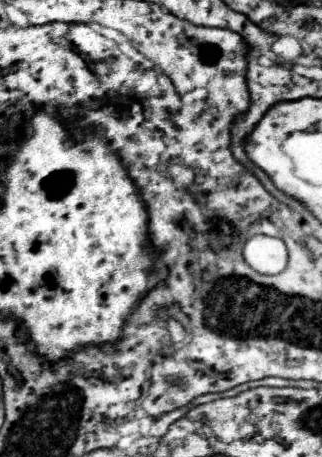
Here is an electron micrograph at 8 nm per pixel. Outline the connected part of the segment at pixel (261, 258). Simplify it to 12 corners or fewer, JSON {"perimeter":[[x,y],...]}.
{"perimeter":[[254,236],[244,260],[260,274],[286,268],[286,246],[278,238]]}

